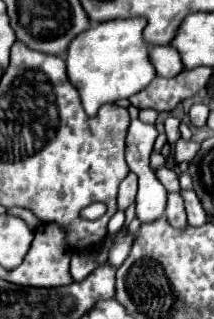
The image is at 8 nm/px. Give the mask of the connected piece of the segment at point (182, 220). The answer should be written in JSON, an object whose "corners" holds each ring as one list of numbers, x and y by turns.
{"corners":[[169,193,167,195,165,215,167,215,169,223,173,223,173,227,185,227,187,225,187,215,185,215,181,193]]}

